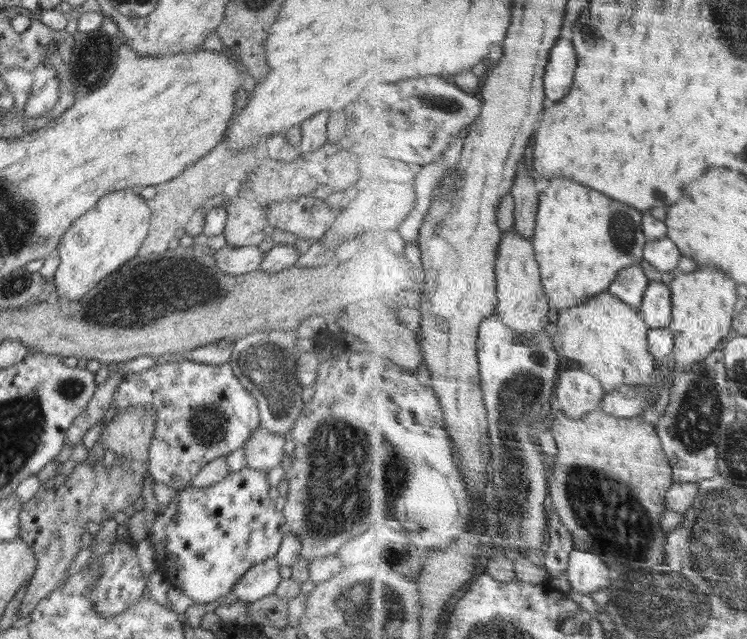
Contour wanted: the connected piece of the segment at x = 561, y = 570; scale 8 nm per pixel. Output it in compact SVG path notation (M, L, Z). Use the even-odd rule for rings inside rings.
M549 504L549 535L551 536L544 567L552 577L558 578L567 574L570 568L572 554L577 550L574 534L564 525L557 509Z

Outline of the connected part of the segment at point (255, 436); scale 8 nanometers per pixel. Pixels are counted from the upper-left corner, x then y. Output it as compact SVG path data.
M258 425L243 446L246 467L268 473L284 460L285 437Z

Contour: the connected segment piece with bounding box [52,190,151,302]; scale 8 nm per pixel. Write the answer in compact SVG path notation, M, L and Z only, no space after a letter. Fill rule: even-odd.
M132 190L102 196L102 202L92 208L92 212L86 212L86 216L80 216L62 238L62 250L58 248L56 252L60 261L52 281L55 292L61 298L78 302L90 288L116 272L124 262L132 260L150 230L150 214L146 200L132 194Z

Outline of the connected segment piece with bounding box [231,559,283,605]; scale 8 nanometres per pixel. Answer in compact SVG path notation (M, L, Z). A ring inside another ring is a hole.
M275 559L250 567L234 587L232 594L244 604L258 602L263 596L272 594L283 578L280 576L280 564Z

